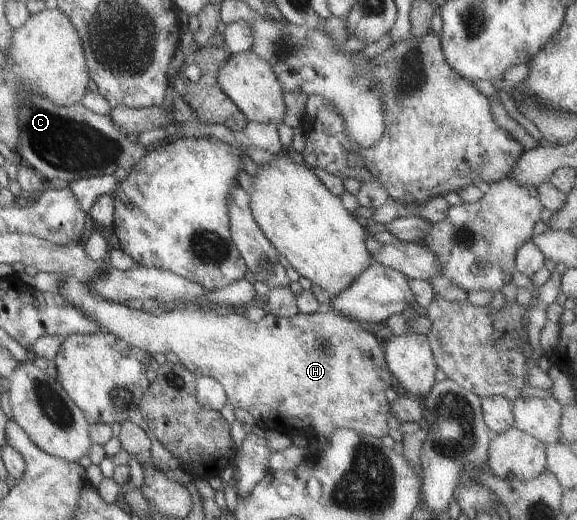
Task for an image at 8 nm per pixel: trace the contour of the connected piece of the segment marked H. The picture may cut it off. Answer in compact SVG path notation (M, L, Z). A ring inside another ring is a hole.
M63 277L58 282L58 288L55 289L60 298L64 298L64 302L68 302L68 306L74 306L76 310L80 310L80 314L88 316L92 322L96 322L104 333L112 334L114 339L124 342L130 347L138 348L148 355L155 353L167 353L171 352L177 357L177 363L183 368L186 368L194 377L208 376L213 380L216 380L220 386L223 387L227 404L230 404L232 408L242 409L256 421L256 426L272 431L280 431L284 435L290 436L292 434L302 436L304 439L323 436L326 438L330 434L332 428L348 428L354 430L358 434L368 434L374 437L384 437L388 435L388 426L386 425L386 416L388 411L389 402L385 399L384 390L391 387L390 377L391 373L388 371L386 364L384 363L383 348L380 348L380 344L376 342L376 338L369 332L365 326L361 326L350 318L344 318L344 316L338 316L338 314L332 314L330 310L325 309L319 312L312 312L311 314L304 315L297 313L292 317L276 317L272 314L265 314L258 322L251 322L246 316L238 313L235 310L218 310L215 308L207 307L187 307L181 310L164 310L162 314L152 315L145 313L141 309L128 308L125 305L119 304L118 302L112 302L112 300L106 300L106 298L100 298L96 296L88 284L79 282L74 278Z

